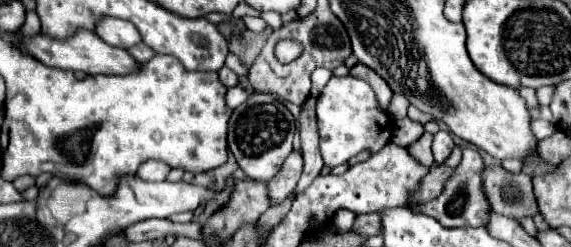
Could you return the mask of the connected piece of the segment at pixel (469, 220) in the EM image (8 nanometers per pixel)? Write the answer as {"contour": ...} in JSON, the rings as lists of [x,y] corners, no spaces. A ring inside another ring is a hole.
{"contour":[[[463,146],[463,160],[461,164],[455,168],[453,176],[449,176],[449,180],[445,182],[445,188],[441,192],[441,196],[437,196],[431,202],[419,204],[417,208],[413,208],[415,212],[425,212],[427,216],[435,218],[441,226],[445,228],[459,228],[459,226],[485,226],[489,222],[491,216],[491,208],[489,208],[489,200],[485,196],[485,186],[483,186],[483,170],[485,170],[485,162],[479,156],[477,148],[473,146]]]}

